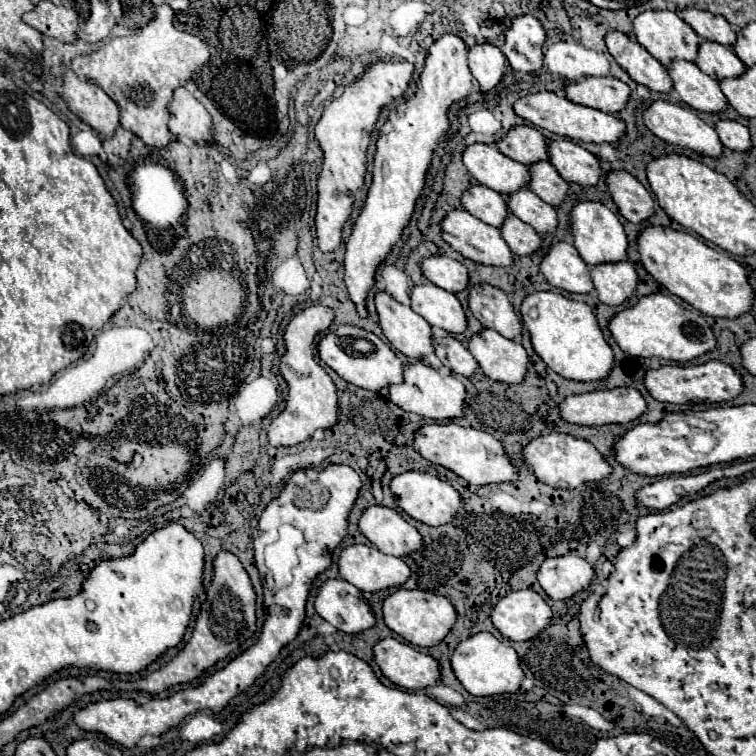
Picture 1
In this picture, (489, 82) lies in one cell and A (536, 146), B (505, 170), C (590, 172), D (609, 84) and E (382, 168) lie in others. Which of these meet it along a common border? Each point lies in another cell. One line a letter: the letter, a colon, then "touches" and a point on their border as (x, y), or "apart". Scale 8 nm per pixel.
A: apart
B: apart
C: apart
D: apart
E: touches (469, 66)

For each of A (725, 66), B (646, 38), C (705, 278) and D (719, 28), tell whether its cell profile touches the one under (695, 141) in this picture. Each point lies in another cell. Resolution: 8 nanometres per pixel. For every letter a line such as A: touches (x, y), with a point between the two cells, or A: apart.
A: apart
B: apart
C: apart
D: apart

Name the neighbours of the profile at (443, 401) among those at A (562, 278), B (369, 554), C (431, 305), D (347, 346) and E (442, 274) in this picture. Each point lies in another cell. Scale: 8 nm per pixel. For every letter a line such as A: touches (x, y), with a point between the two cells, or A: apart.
A: apart
B: apart
C: apart
D: touches (403, 378)
E: apart

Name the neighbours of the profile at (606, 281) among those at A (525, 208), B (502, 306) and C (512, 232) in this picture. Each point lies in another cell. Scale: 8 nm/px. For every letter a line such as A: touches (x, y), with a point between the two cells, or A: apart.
A: apart
B: apart
C: apart

